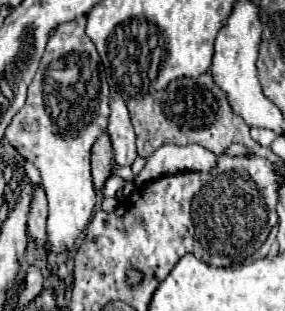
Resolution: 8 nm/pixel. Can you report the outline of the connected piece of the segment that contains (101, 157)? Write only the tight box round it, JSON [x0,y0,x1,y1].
[92,134,114,190]

